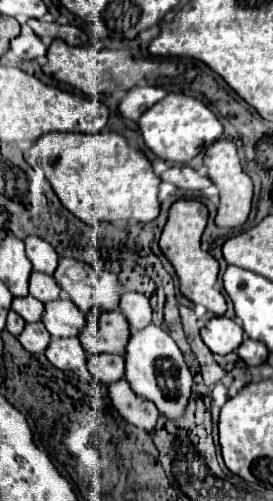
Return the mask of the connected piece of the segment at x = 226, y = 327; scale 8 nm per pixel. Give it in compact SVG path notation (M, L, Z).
M214 316L200 330L200 336L212 354L230 354L240 346L244 330L226 316Z

